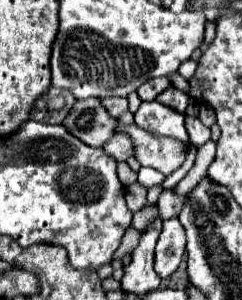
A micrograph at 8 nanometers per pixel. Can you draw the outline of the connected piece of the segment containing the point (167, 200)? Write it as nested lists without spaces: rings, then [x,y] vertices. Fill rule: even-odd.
[[[164,190],[160,194],[160,200],[158,200],[158,212],[160,212],[160,218],[166,220],[166,218],[176,218],[182,210],[182,202],[184,202],[184,196],[178,196],[174,194],[174,190]]]

